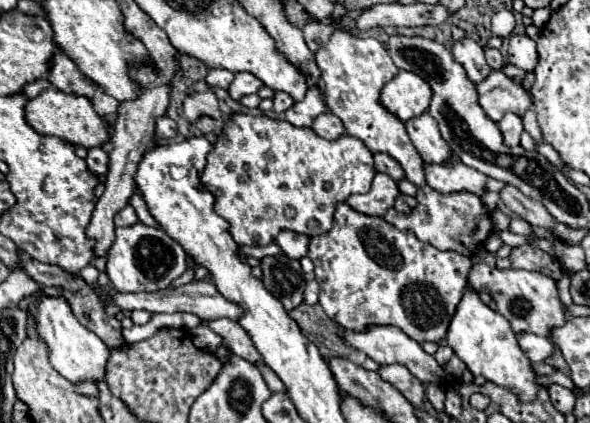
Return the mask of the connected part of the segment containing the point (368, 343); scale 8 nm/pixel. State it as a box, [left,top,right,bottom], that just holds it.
[340,327,446,383]

